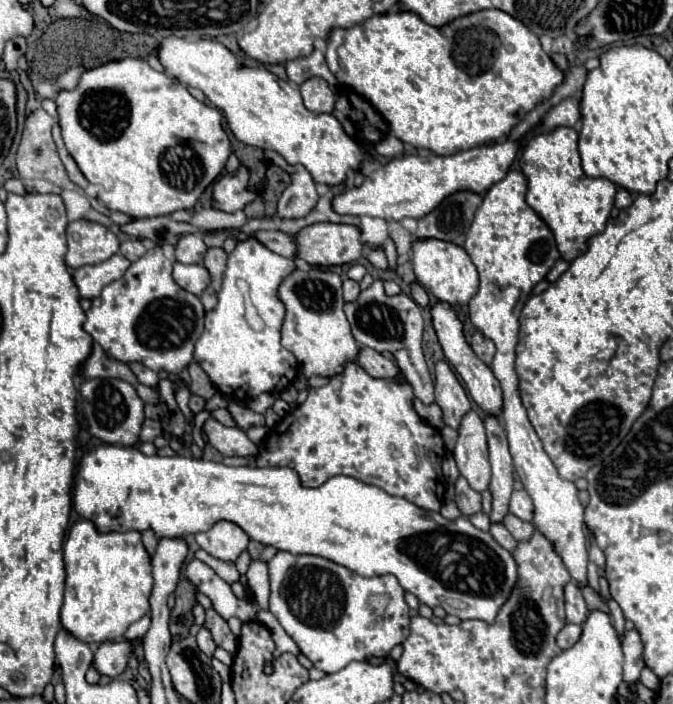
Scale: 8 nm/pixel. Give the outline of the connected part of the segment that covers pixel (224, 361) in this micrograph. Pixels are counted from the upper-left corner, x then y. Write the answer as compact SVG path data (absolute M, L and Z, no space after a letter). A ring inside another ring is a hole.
M257 239L239 241L229 255L223 285L217 293L217 307L205 315L205 331L195 343L195 361L223 395L253 399L261 393L279 393L295 381L299 365L293 353L281 345L285 303L277 295L279 285L295 269L293 259L269 251ZM247 309L257 309L259 329L249 323Z

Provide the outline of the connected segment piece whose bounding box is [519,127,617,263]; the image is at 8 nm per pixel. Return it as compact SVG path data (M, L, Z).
M557 127L553 133L535 135L523 149L519 165L527 177L527 205L553 231L557 249L565 261L573 261L587 249L587 239L605 229L615 203L617 187L607 179L591 179L581 169L577 131Z

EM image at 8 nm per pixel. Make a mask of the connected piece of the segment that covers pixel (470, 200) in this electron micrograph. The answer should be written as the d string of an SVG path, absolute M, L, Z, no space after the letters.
M461 191L449 195L435 211L419 219L417 239L441 239L455 245L465 243L465 233L473 221L477 207L481 205L481 195L471 191Z

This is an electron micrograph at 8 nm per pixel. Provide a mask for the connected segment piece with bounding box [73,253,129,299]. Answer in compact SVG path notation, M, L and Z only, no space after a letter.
M117 253L99 265L85 265L85 267L75 269L73 281L79 289L81 299L93 299L101 293L105 285L123 277L127 269L129 269L129 261Z

